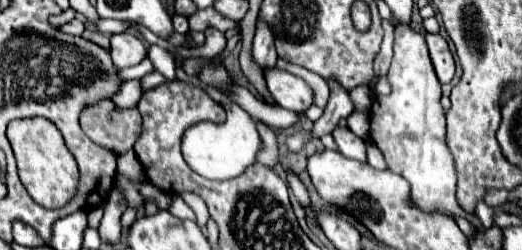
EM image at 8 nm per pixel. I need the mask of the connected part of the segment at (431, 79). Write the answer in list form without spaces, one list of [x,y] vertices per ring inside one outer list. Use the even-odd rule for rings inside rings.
[[[405,27],[397,31],[393,51],[395,53],[391,59],[391,67],[387,71],[391,93],[375,95],[371,105],[371,141],[383,153],[387,169],[407,179],[411,187],[409,201],[413,203],[413,207],[425,213],[439,211],[443,215],[449,215],[451,219],[465,217],[475,225],[477,231],[485,231],[481,221],[475,215],[463,211],[455,199],[455,171],[449,149],[445,147],[445,111],[439,103],[441,83],[449,83],[455,73],[453,55],[447,41],[441,33],[419,35],[411,27]]]

